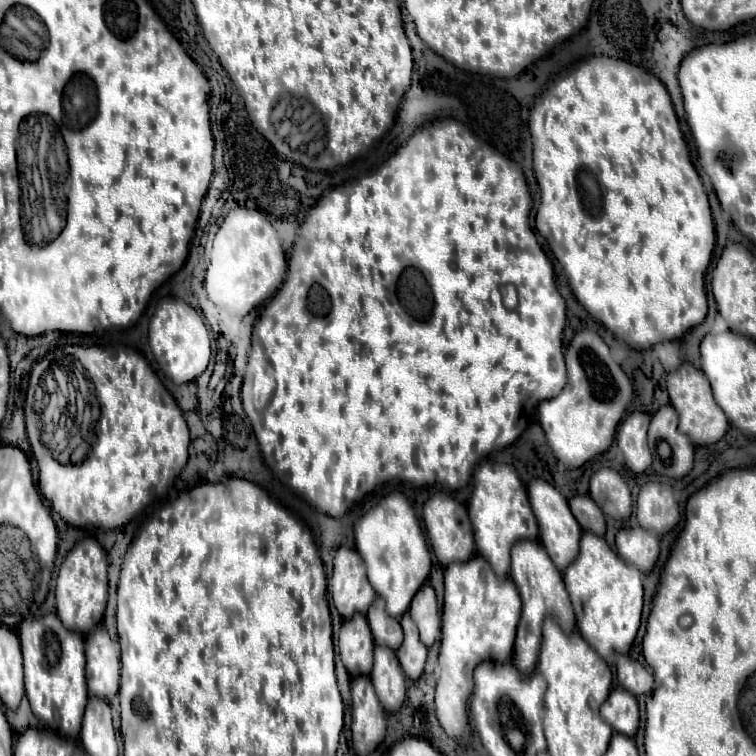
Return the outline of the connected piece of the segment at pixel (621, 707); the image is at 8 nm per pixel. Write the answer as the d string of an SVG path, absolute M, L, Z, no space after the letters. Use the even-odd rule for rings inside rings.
M613 689L599 711L601 719L607 721L617 733L635 737L639 729L639 705L625 689Z

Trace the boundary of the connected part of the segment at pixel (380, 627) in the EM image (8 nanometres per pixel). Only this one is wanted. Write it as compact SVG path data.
M377 597L373 603L371 603L371 609L367 613L367 621L369 621L369 627L371 627L371 633L373 633L373 639L375 639L375 645L383 645L383 647L389 647L391 651L397 651L401 641L403 641L403 631L401 631L401 623L399 619L391 617L387 611L385 611L385 605L383 605L383 599Z

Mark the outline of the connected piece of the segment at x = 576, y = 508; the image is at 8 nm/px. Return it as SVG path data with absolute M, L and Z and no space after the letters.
M573 497L569 501L571 513L575 515L575 519L579 521L579 525L583 527L583 531L589 531L593 535L603 537L605 535L605 517L601 513L601 509L595 505L595 501L591 501L591 497Z

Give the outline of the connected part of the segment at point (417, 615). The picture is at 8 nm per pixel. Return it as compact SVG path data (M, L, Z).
M425 583L419 593L415 593L411 605L409 605L409 615L419 627L421 641L429 647L433 645L439 635L441 635L441 619L439 619L439 605L435 591L429 583Z

